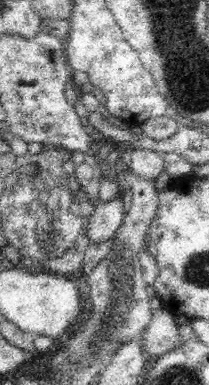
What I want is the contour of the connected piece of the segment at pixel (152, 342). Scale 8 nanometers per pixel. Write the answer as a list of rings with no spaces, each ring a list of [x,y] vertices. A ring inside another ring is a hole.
[[[164,308],[154,311],[149,326],[142,333],[141,346],[152,358],[165,355],[183,343],[174,316]]]

